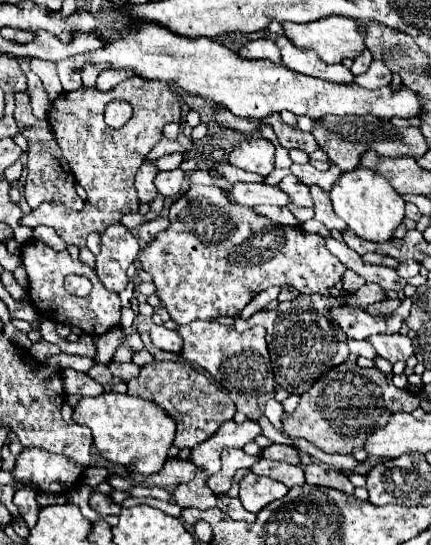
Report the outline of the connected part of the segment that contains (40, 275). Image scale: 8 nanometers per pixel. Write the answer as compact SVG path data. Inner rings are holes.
M32 239L22 247L22 263L24 263L24 269L28 273L28 281L30 281L32 305L38 311L42 311L42 315L48 317L50 321L78 327L88 335L104 335L112 327L120 325L120 297L114 295L112 291L106 291L106 287L102 287L102 283L98 281L98 275L96 275L94 269L90 269L88 265L84 265L80 261L72 261L68 251L54 251L48 245ZM70 273L84 275L92 281L92 291L86 299L70 295L62 287L64 277L70 275Z

